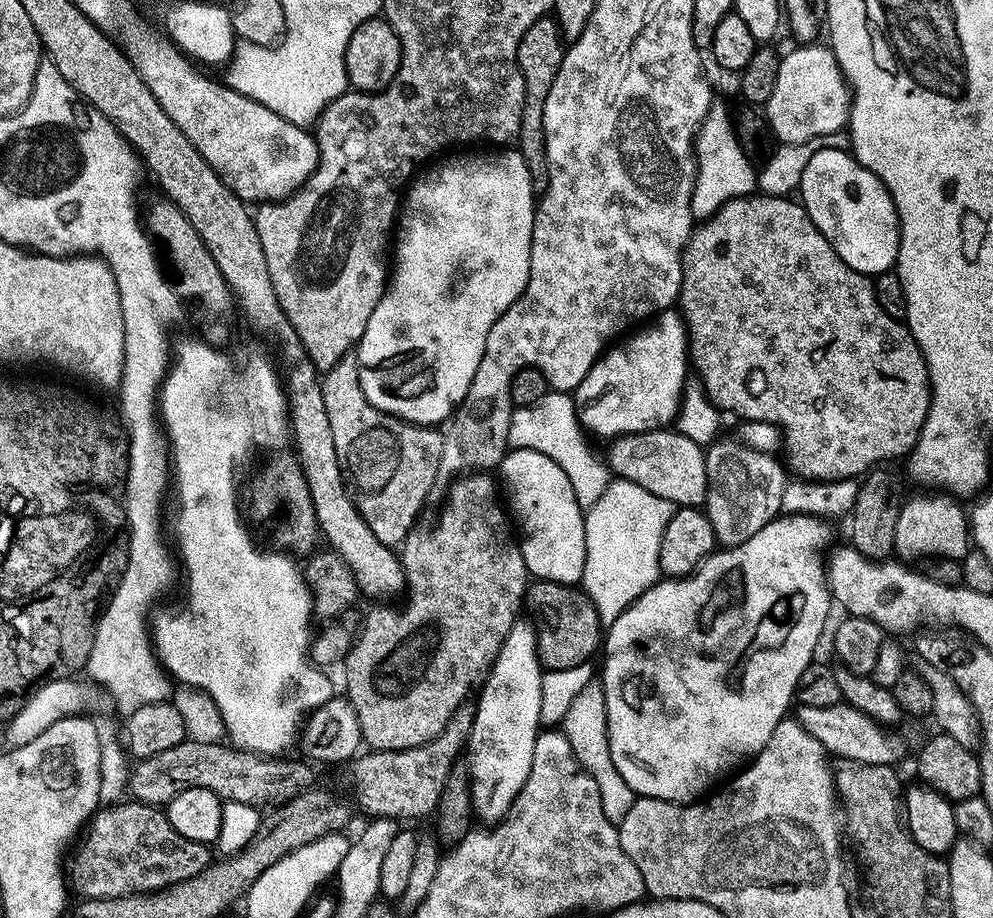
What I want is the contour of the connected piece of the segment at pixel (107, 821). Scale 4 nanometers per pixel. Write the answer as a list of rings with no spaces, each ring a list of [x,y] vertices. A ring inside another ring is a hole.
[[[139,802],[129,803],[116,804],[113,808],[101,807],[92,817],[86,835],[79,841],[75,849],[76,857],[75,852],[71,857],[70,884],[75,895],[77,892],[84,900],[121,900],[127,896],[147,896],[164,892],[175,884],[184,884],[187,880],[202,875],[214,863],[214,857],[208,853],[211,852],[209,845],[182,838],[182,834],[178,834],[178,830],[170,826],[167,811]]]

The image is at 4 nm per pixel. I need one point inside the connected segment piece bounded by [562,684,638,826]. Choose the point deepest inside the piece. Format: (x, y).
(586, 727)

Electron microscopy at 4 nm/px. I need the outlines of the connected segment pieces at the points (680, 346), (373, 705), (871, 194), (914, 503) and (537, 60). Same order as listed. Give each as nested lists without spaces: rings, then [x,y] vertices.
[[[669,310],[659,313],[651,323],[641,327],[632,335],[616,346],[621,348],[613,347],[605,352],[574,393],[579,422],[584,432],[605,436],[605,441],[608,442],[621,436],[659,432],[675,425],[680,413],[681,401],[685,397],[685,385],[690,379],[690,333],[679,311]]]
[[[487,471],[465,474],[455,481],[456,484],[448,492],[448,501],[445,502],[445,512],[441,514],[436,528],[429,532],[414,530],[402,545],[402,567],[406,577],[406,597],[408,604],[401,608],[384,608],[388,606],[376,606],[376,609],[364,620],[364,629],[353,643],[352,651],[348,653],[346,667],[348,667],[348,691],[346,697],[358,712],[361,722],[361,734],[363,743],[373,752],[402,752],[424,747],[432,740],[437,739],[444,730],[454,714],[463,704],[469,703],[472,691],[477,691],[482,678],[491,673],[492,665],[496,662],[496,655],[502,650],[504,640],[510,634],[510,630],[521,619],[520,607],[525,607],[526,597],[530,587],[530,575],[527,564],[523,558],[521,541],[512,533],[512,524],[500,505],[502,488],[495,475]]]
[[[824,149],[814,155],[802,176],[798,196],[814,226],[822,230],[830,246],[834,246],[838,258],[842,258],[842,262],[846,262],[850,270],[858,270],[858,274],[875,278],[884,272],[893,271],[899,265],[900,219],[892,195],[888,192],[888,187],[870,170],[862,167],[855,156],[839,149]]]
[[[924,494],[906,503],[900,509],[900,521],[896,531],[895,555],[901,561],[929,558],[950,559],[963,562],[970,551],[974,536],[970,531],[970,516],[960,509],[961,501],[948,494]]]
[[[541,22],[534,25],[530,30],[530,34],[526,34],[526,38],[522,38],[522,46],[518,50],[518,63],[520,63],[520,69],[526,78],[526,110],[522,118],[518,150],[532,175],[532,189],[540,198],[548,193],[548,187],[550,186],[548,151],[546,150],[546,98],[550,98],[550,90],[554,90],[554,82],[558,78],[558,70],[564,61],[565,51],[566,44],[560,35],[560,25],[555,22]]]

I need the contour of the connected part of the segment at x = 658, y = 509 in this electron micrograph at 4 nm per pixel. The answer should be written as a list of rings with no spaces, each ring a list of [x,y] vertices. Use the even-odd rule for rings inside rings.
[[[629,480],[613,482],[593,508],[586,512],[586,568],[582,588],[592,600],[604,626],[610,626],[642,594],[660,583],[662,534],[670,522],[674,505],[642,490]]]

